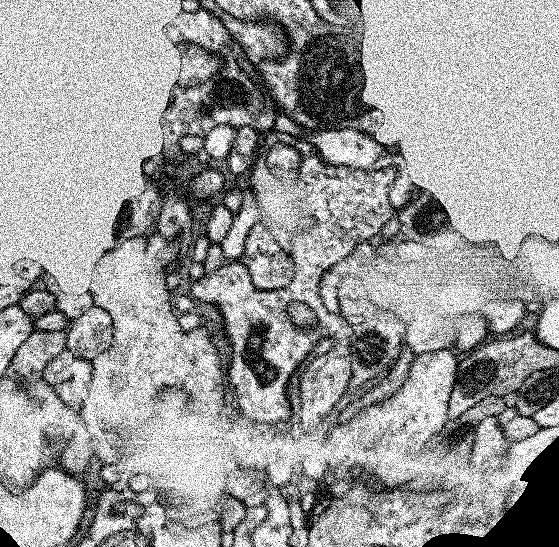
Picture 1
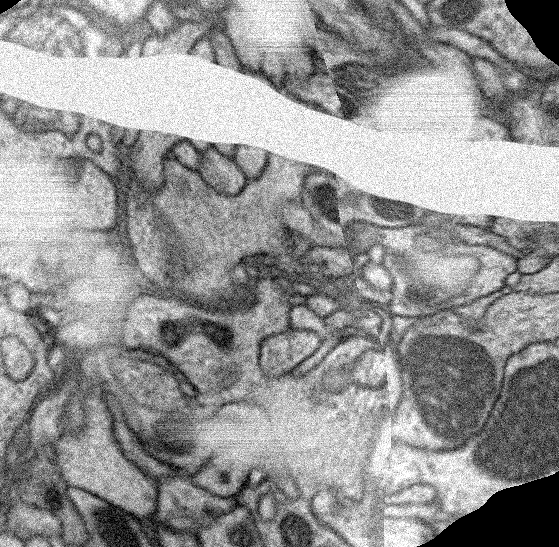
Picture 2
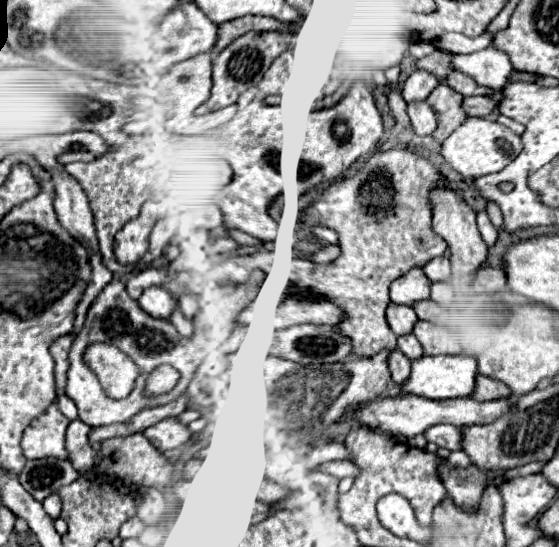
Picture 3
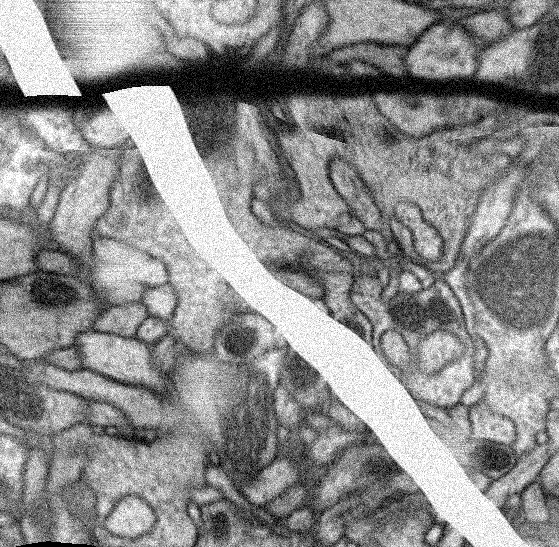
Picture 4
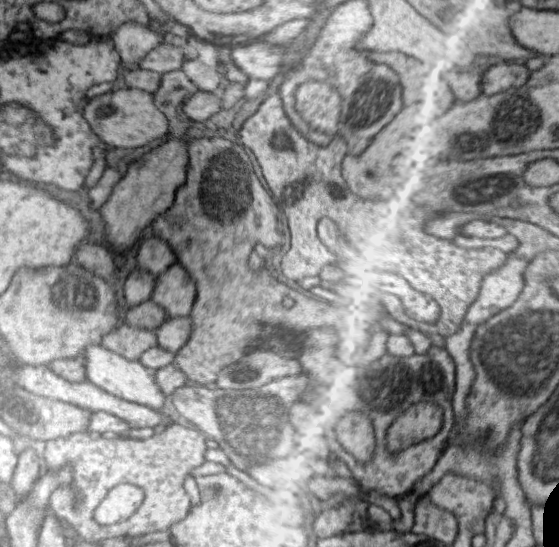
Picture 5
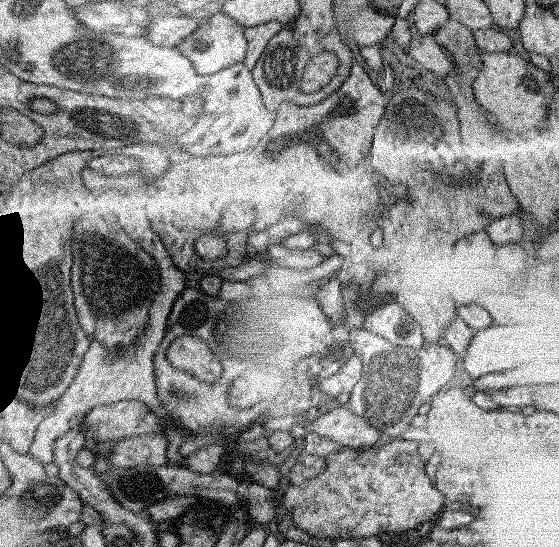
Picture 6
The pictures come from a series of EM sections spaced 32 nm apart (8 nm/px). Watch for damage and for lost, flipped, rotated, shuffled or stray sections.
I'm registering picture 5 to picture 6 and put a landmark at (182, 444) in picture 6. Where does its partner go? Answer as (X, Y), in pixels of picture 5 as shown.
(402, 510)

